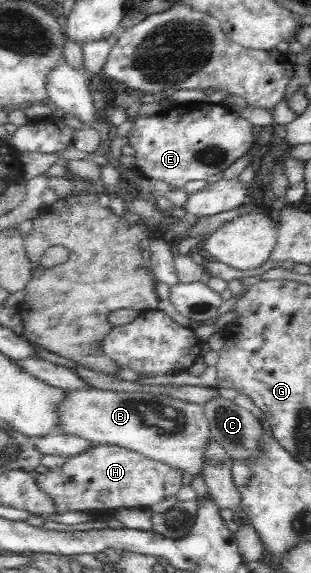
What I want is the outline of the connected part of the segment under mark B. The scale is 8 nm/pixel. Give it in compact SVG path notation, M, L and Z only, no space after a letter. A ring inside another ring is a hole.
M97 388L84 389L84 390L73 390L66 391L66 398L60 405L60 418L61 418L61 433L64 434L75 434L76 436L83 437L87 441L90 441L96 445L116 445L117 447L128 449L140 453L141 455L152 459L153 461L161 462L162 464L168 465L173 469L179 470L181 475L189 475L189 477L195 479L196 477L204 477L202 473L204 468L204 453L207 444L211 441L209 421L204 414L204 407L201 405L195 405L193 403L187 403L178 399L170 398L169 396L157 396L157 394L147 392L118 392L118 391L107 391Z

